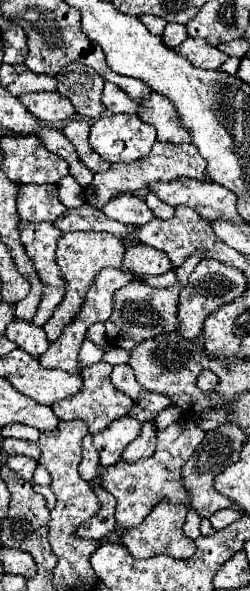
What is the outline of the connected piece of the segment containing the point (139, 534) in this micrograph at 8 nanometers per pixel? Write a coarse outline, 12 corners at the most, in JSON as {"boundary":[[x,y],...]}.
{"boundary":[[157,503],[125,531],[133,557],[189,559],[195,543],[181,533],[187,505]]}

